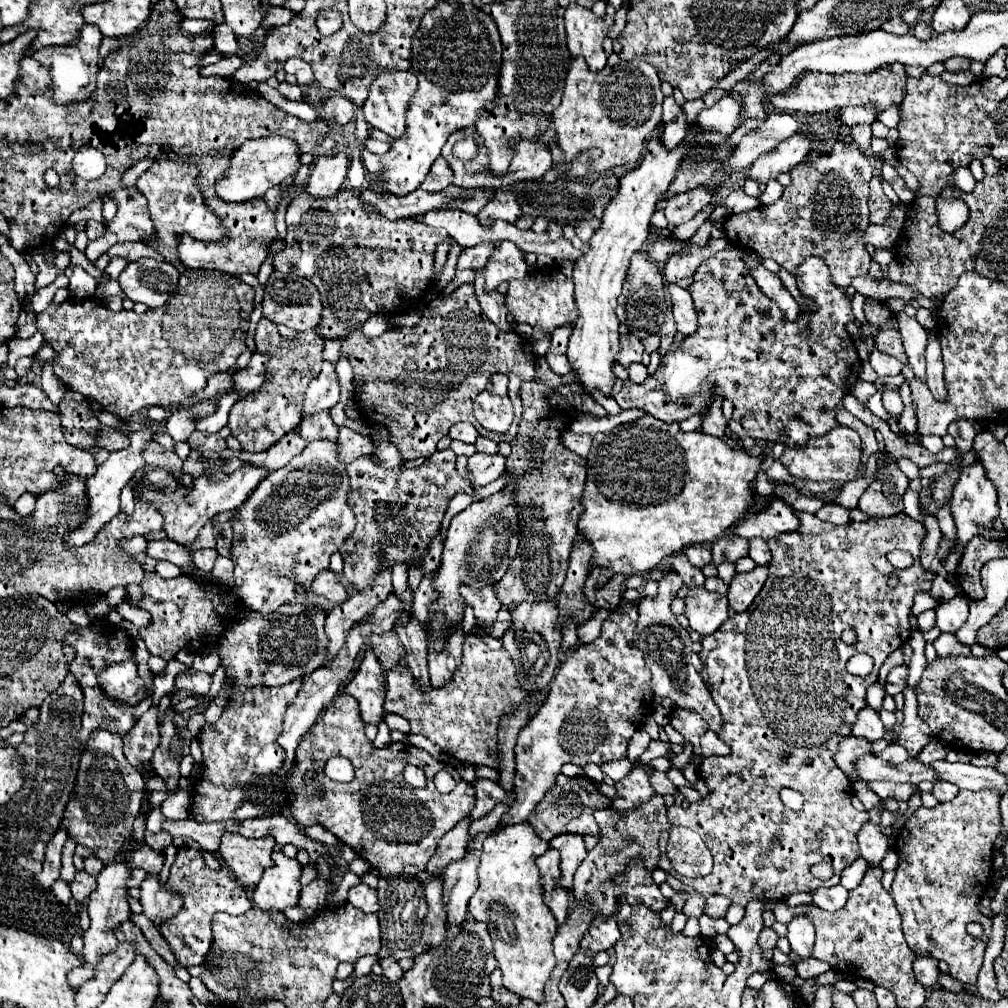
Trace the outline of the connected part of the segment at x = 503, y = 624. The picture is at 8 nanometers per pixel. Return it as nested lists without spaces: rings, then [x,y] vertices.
[[[502,608],[502,610],[498,612],[496,622],[488,628],[488,634],[490,634],[490,636],[494,636],[494,638],[500,638],[500,636],[508,630],[508,624],[510,624],[510,616],[508,616],[506,608]]]

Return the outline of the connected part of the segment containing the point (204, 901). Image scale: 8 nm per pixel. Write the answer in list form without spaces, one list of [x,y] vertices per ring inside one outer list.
[[[178,848],[176,860],[170,868],[170,876],[168,876],[168,886],[172,890],[182,892],[184,896],[184,904],[180,908],[180,912],[172,918],[166,920],[160,926],[162,936],[168,940],[170,948],[176,952],[176,958],[182,966],[194,966],[194,964],[204,964],[208,950],[212,948],[212,936],[210,936],[210,922],[212,916],[216,912],[226,912],[226,914],[244,914],[252,908],[252,902],[248,900],[248,894],[242,886],[238,886],[232,878],[230,878],[230,870],[222,868],[222,870],[210,870],[204,864],[202,858],[202,850],[196,848]]]

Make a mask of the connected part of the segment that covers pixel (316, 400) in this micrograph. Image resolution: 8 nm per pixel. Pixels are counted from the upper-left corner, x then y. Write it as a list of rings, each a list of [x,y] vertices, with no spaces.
[[[324,362],[320,376],[314,378],[306,390],[302,414],[332,408],[336,406],[338,398],[340,398],[340,382],[336,374],[336,364]]]

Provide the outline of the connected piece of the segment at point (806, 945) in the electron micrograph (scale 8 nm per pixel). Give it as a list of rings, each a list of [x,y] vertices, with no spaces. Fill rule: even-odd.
[[[796,916],[788,924],[788,936],[792,952],[800,956],[800,960],[812,958],[812,948],[814,948],[814,926],[806,916]]]

